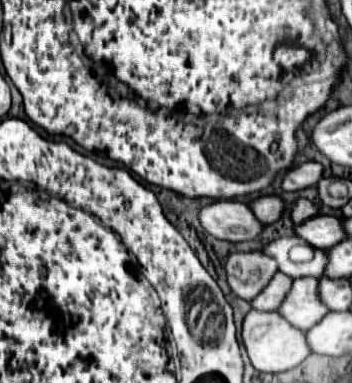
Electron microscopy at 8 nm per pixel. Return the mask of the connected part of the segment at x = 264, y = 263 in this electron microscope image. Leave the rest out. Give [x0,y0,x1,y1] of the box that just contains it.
[225,250,279,302]

